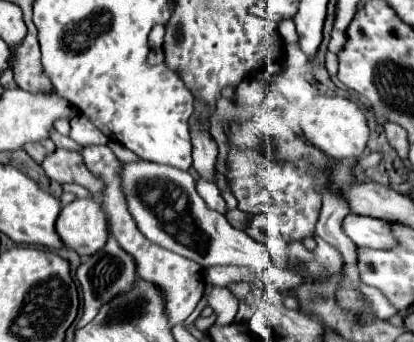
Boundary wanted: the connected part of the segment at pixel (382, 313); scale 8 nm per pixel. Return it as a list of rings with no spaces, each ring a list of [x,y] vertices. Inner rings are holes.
[[[363,282],[359,284],[359,288],[363,288],[363,296],[367,296],[367,300],[371,300],[371,308],[375,308],[375,316],[377,318],[387,320],[387,318],[397,314],[395,306],[383,296],[383,292],[379,292],[377,288],[371,288],[371,286],[363,284]]]

